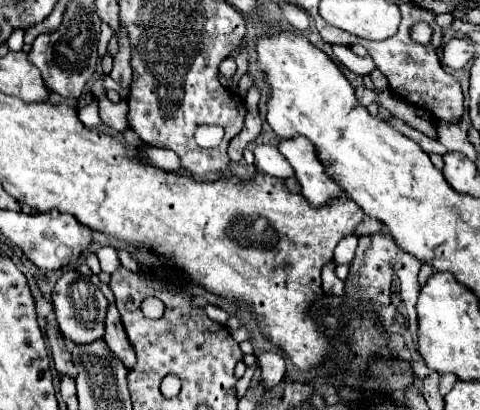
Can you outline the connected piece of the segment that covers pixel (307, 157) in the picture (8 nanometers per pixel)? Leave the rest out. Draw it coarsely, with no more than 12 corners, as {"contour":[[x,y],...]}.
{"contour":[[305,136],[279,142],[301,196],[313,206],[341,196]]}

